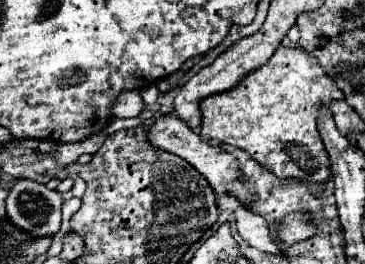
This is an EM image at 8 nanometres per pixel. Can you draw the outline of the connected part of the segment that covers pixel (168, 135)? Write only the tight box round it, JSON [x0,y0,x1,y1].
[145,114,253,200]

